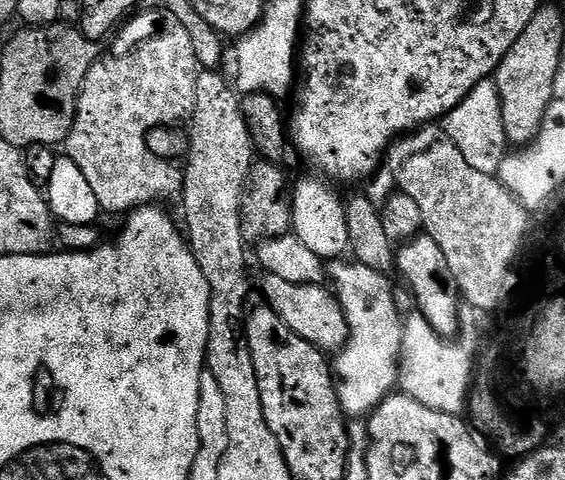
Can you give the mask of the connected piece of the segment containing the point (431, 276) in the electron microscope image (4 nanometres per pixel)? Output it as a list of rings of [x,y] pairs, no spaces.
[[[425,232],[419,234],[397,251],[396,270],[402,273],[403,280],[410,285],[418,301],[416,310],[438,333],[438,337],[453,339],[459,333],[460,295],[458,285],[454,283],[452,268],[448,268],[448,260],[444,260],[444,252],[440,252],[440,244],[436,244],[436,240],[432,240]]]

